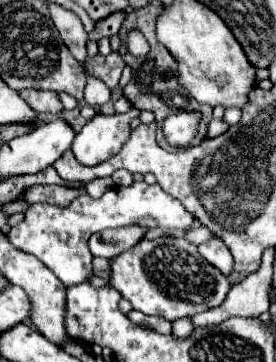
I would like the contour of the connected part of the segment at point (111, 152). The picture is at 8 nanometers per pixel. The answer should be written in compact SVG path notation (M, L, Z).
M132 109L124 115L94 115L82 131L74 137L74 157L82 165L98 165L114 157L130 137L130 121L138 117L138 111Z

